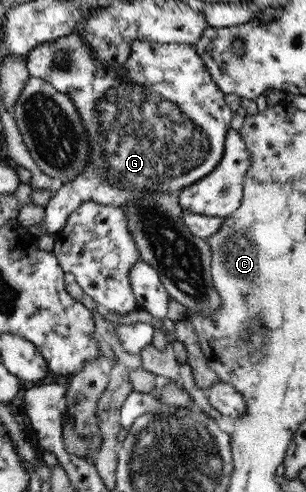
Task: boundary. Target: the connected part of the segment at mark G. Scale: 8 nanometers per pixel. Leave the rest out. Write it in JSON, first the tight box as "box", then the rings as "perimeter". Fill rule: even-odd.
{"box":[25,31,235,236],"perimeter":[[[78,31],[63,36],[55,42],[35,46],[25,57],[30,76],[42,78],[55,90],[69,95],[75,103],[79,117],[84,122],[86,134],[92,142],[92,162],[84,174],[60,184],[58,192],[47,204],[45,210],[45,231],[47,236],[59,233],[67,218],[83,202],[90,199],[104,206],[125,207],[134,202],[138,192],[167,192],[177,194],[208,176],[219,165],[225,155],[226,135],[231,129],[235,115],[225,102],[225,94],[213,82],[195,45],[159,44],[157,42],[133,42],[133,49],[127,63],[121,68],[103,66],[95,60],[93,50],[81,38]],[[57,54],[69,54],[71,62],[61,65]]]}

